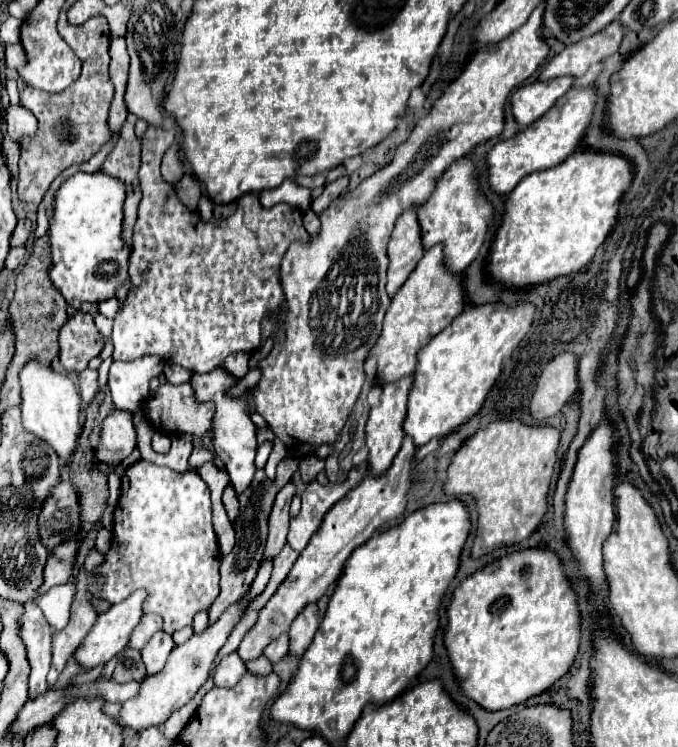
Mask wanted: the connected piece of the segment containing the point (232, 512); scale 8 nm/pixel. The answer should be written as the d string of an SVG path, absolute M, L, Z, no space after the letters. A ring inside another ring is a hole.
M231 485L223 491L223 505L225 505L227 517L233 521L237 517L237 513L239 513L239 503L237 503L237 495L235 495L235 491L233 491Z

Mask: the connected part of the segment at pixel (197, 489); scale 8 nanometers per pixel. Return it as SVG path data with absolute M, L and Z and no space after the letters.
M149 461L133 463L123 479L121 479L121 497L115 509L115 537L111 543L111 551L105 555L99 571L105 577L105 583L91 585L97 597L103 597L109 603L123 601L129 591L147 589L149 599L143 607L145 613L157 613L163 617L163 631L175 633L189 625L197 611L207 609L211 601L219 595L219 563L221 553L217 547L217 537L211 525L211 501L209 487L197 473L197 469L189 469L185 473L177 473L169 467L157 467Z

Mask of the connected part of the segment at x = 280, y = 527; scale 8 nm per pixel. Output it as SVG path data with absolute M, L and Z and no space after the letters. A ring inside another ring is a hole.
M289 481L275 499L271 517L269 517L269 537L267 537L267 547L265 547L265 557L273 559L281 547L285 545L285 537L287 537L287 527L289 527L289 505L291 499L295 497L295 483Z

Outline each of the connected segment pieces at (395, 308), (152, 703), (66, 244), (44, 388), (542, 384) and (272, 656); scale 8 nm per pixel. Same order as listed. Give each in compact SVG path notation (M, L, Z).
M435 245L425 251L423 259L417 263L415 271L409 275L399 293L391 299L391 305L385 313L383 333L371 353L377 355L377 381L381 385L397 381L415 371L415 361L419 349L427 345L435 335L439 335L465 307L465 289L451 269L445 269L443 263L443 245Z
M243 595L215 623L209 623L203 633L195 633L183 645L177 645L171 651L171 655L167 659L167 665L159 673L147 677L141 683L141 691L139 691L139 695L135 699L129 699L129 701L125 701L121 705L119 723L127 725L127 727L131 727L135 731L143 731L143 729L147 729L151 725L163 725L171 717L171 713L175 713L177 709L187 705L193 699L193 695L197 693L197 689L211 677L211 671L213 671L219 649L227 643L233 629L247 617L253 601L255 601L255 597L247 599L247 595Z
M75 173L55 195L55 215L49 227L51 239L51 281L65 301L79 309L81 303L99 303L115 297L115 287L129 279L131 245L123 241L125 185L105 173Z
M29 361L21 373L21 397L23 427L41 441L49 443L59 455L59 459L65 461L65 465L69 465L71 457L79 447L79 437L83 431L83 425L79 421L81 397L73 381L63 373L55 373L51 367L39 365L37 361Z
M563 351L543 369L531 399L531 415L539 421L553 417L577 391L579 381L575 353Z
M281 635L281 637L277 637L275 641L271 641L271 643L267 645L267 649L265 649L263 655L265 655L271 663L279 663L287 653L289 653L289 637L287 637L287 635Z

